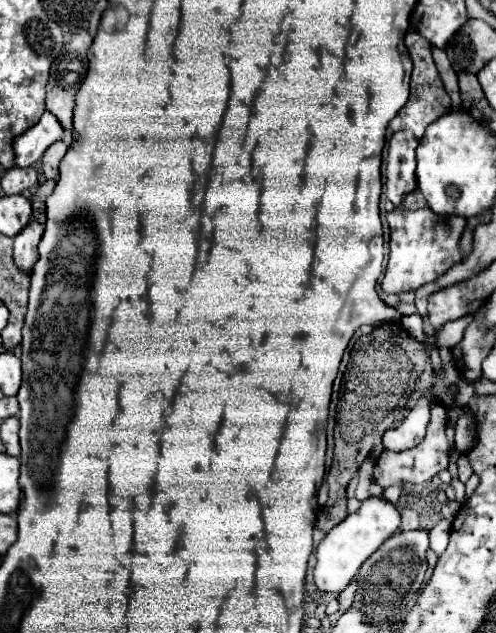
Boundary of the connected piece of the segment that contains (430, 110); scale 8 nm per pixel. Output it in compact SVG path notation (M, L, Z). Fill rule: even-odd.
M408 31L406 33L406 47L410 51L410 57L414 61L414 73L412 73L412 81L410 81L410 99L408 103L402 107L402 111L390 121L390 129L408 129L414 133L416 139L420 139L426 131L426 127L436 121L438 117L442 117L444 113L450 111L450 97L442 85L442 79L436 71L436 65L432 61L432 45L418 33Z

